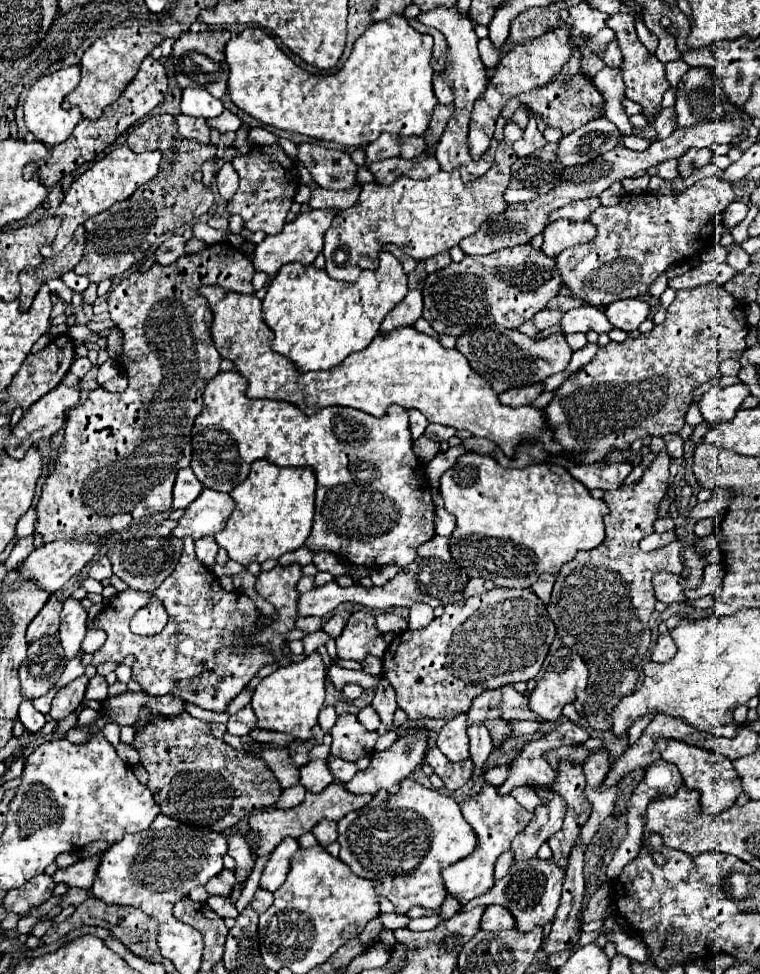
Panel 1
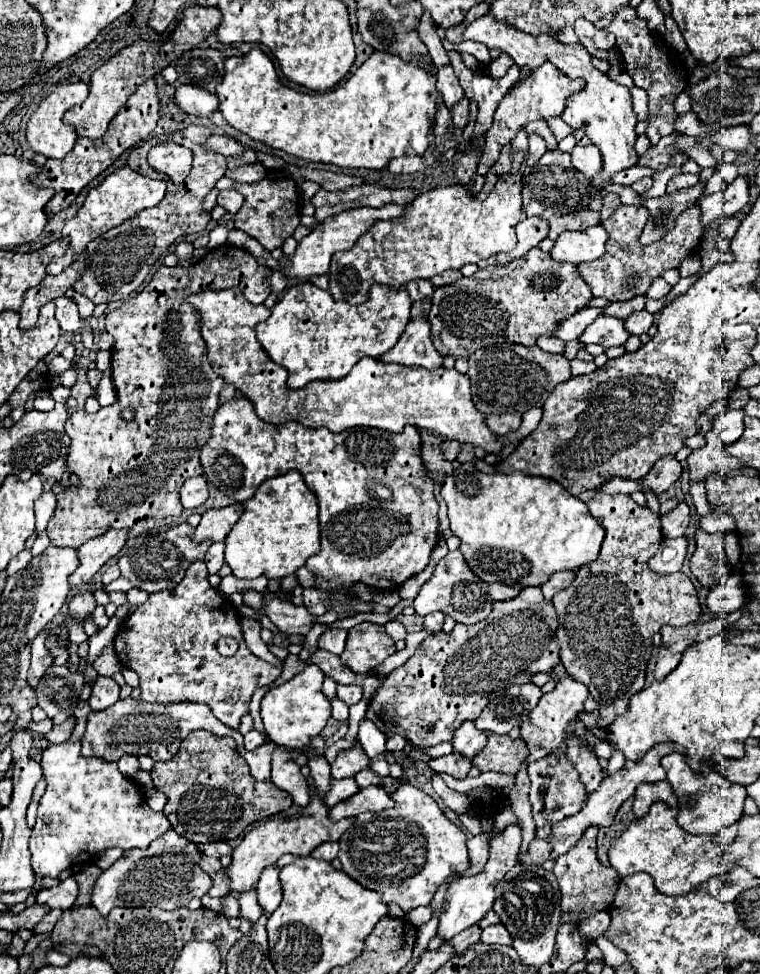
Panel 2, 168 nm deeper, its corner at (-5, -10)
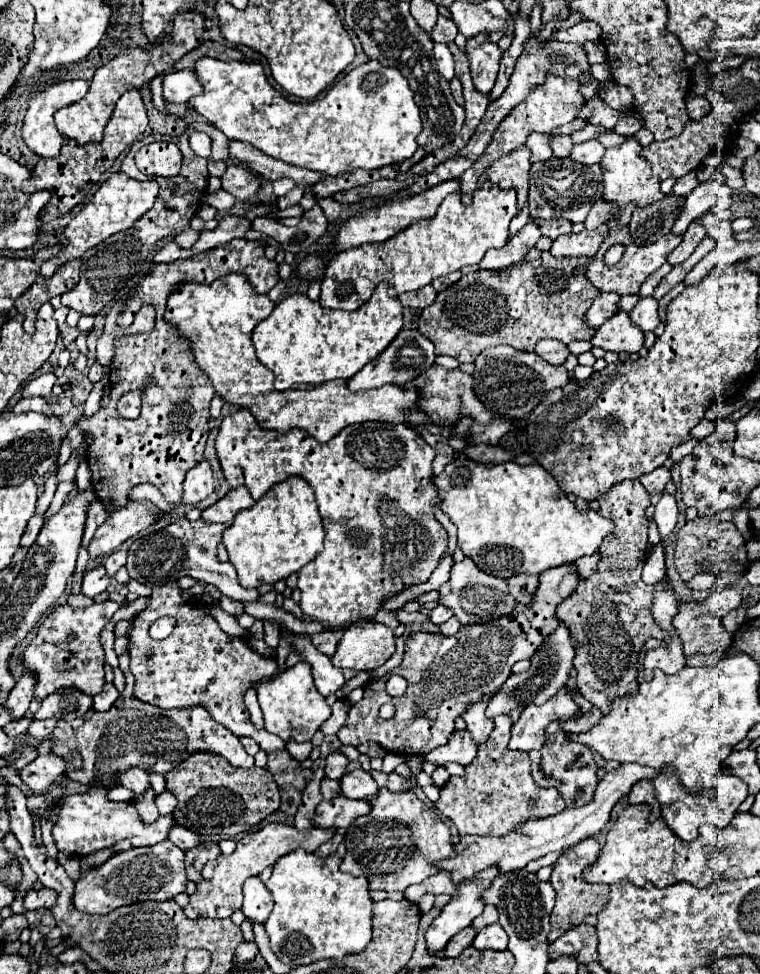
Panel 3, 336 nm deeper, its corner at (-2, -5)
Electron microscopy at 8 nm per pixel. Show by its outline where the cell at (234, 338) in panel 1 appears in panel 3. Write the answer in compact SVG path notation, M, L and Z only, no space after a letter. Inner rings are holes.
M227 274L211 284L181 282L167 298L165 322L175 326L179 336L189 342L197 366L209 376L215 394L239 408L247 408L257 424L263 430L287 432L291 428L301 428L311 436L335 438L345 426L359 424L367 420L375 422L405 422L409 426L429 424L431 420L407 408L413 408L417 402L415 390L403 390L399 386L381 386L377 390L351 392L345 380L325 382L319 386L293 386L287 392L277 392L273 388L273 372L265 368L257 356L251 342L253 328L257 322L267 318L273 312L275 304L265 296L257 294L243 274Z

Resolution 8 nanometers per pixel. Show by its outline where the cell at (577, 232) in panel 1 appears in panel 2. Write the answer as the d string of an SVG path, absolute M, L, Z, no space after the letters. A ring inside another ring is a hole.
M602 225L588 227L586 231L564 231L562 235L558 235L550 255L554 257L554 261L568 261L574 265L594 261L606 251L606 239L608 233Z

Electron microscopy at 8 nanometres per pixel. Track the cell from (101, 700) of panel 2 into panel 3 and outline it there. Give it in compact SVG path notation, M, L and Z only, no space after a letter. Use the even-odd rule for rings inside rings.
M105 684L99 694L93 696L93 710L95 712L105 712L113 706L113 702L119 698L119 692L113 684Z

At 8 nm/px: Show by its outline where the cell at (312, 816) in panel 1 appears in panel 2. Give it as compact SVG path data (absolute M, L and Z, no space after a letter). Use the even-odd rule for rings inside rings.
M312 797L308 807L302 809L298 813L298 817L292 817L292 819L266 819L262 821L260 825L256 825L254 829L250 829L242 843L234 849L234 857L232 857L232 863L230 867L226 869L232 883L230 883L230 889L240 893L240 891L246 891L246 889L252 889L254 883L258 883L258 877L260 873L276 863L284 853L294 853L294 855L310 855L312 849L316 849L320 843L326 843L326 841L338 841L340 835L354 823L354 817L352 819L342 819L342 821L332 821L328 817L328 807L324 805L324 801L320 797Z

